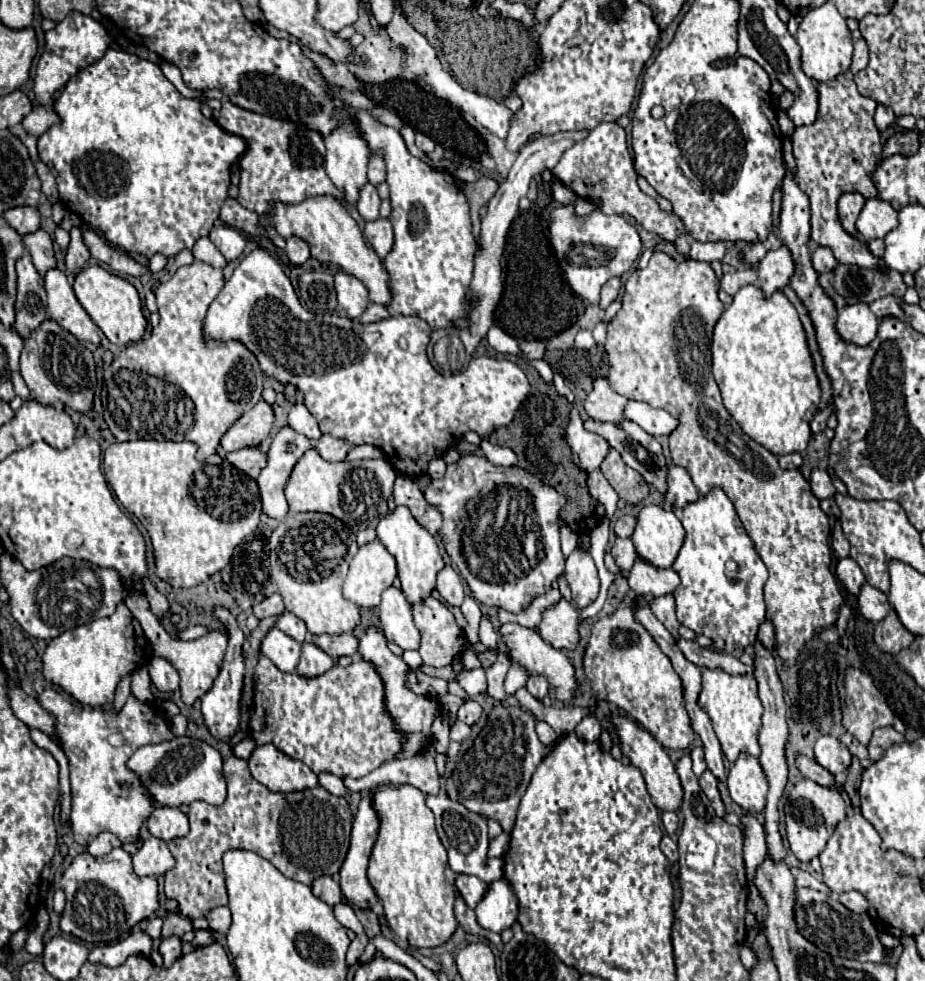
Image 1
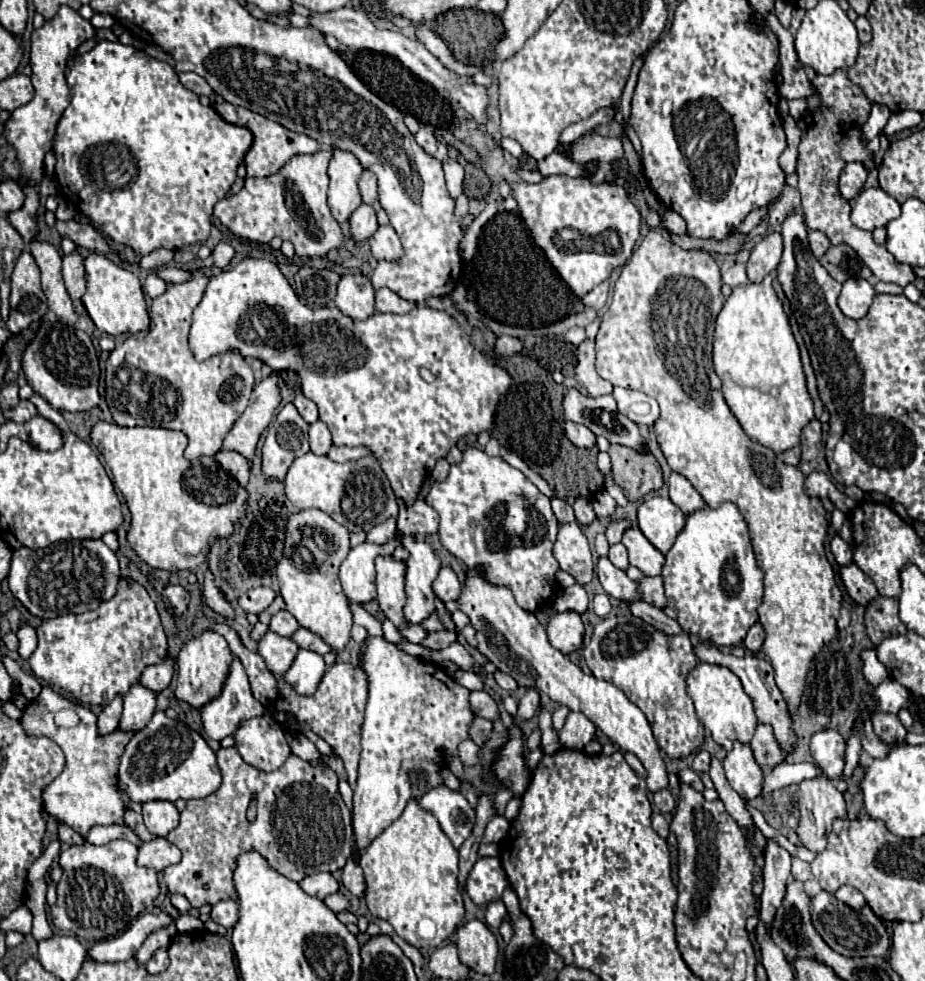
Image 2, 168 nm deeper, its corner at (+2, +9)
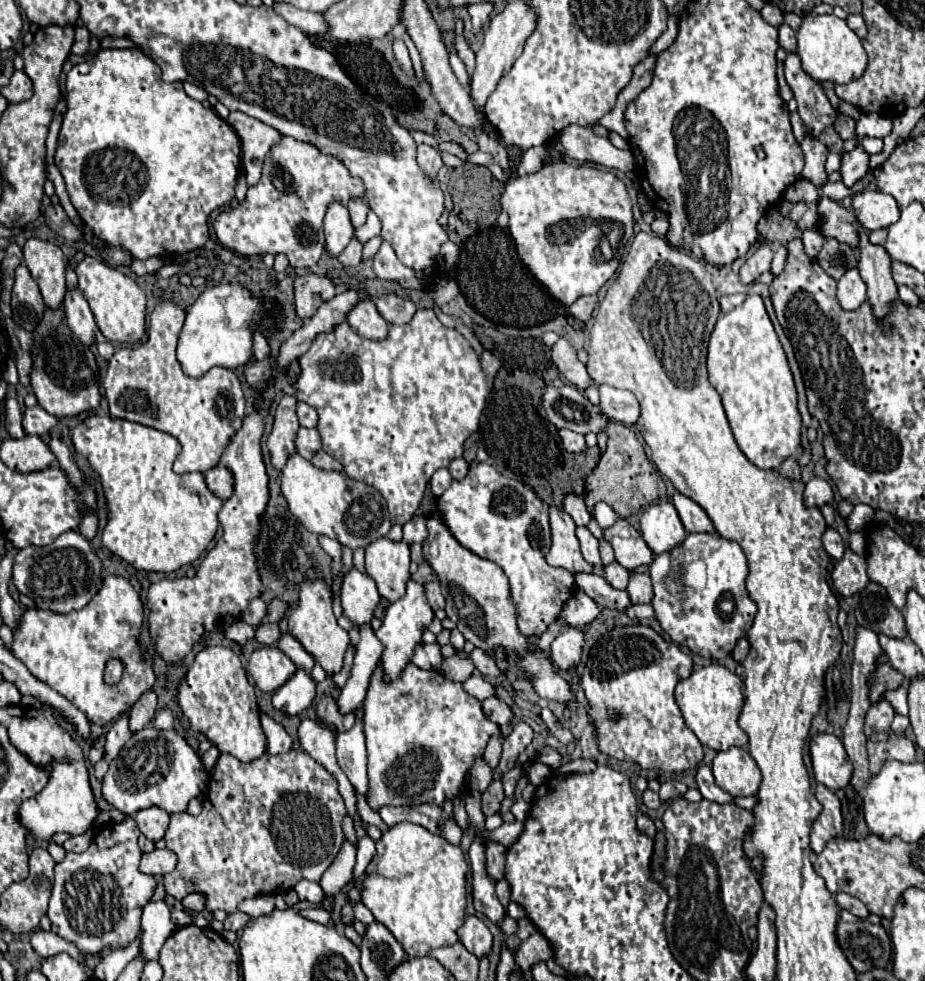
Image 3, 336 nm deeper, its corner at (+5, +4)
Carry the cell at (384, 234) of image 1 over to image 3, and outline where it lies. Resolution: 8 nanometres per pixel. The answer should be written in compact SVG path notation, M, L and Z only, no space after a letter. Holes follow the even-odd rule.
M383 241L381 249L379 249L377 255L373 257L373 271L375 271L375 275L377 275L379 279L397 281L397 283L399 283L401 287L405 287L405 289L421 289L421 283L415 279L413 269L405 267L405 265L397 259L391 243L387 243L387 241Z

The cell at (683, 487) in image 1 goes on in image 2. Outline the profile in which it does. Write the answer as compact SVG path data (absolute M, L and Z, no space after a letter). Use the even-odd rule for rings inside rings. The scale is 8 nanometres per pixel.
M672 472L670 476L670 500L684 512L684 514L692 514L696 510L702 510L706 504L702 500L702 496L694 490L694 486L680 474Z

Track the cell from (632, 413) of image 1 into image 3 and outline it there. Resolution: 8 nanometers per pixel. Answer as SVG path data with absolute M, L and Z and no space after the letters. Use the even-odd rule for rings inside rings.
M601 385L599 395L601 395L601 409L613 421L625 423L629 427L639 421L641 407L639 407L639 401L635 399L635 395L631 395L631 391L621 391L611 385Z

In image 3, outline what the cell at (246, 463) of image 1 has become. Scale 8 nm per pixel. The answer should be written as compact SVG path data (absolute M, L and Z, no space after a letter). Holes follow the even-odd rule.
M215 465L211 471L205 473L205 481L207 487L221 499L229 499L233 495L233 487L235 487L235 479L231 475L231 471L227 471L227 467L223 465Z

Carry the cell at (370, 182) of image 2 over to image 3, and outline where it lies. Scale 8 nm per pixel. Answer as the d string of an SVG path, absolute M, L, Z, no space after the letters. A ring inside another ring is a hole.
M355 197L355 199L351 199L351 201L347 203L347 207L349 207L349 213L351 213L351 223L353 223L355 227L361 227L361 225L365 223L365 219L367 219L367 213L369 213L369 205L367 205L365 197Z

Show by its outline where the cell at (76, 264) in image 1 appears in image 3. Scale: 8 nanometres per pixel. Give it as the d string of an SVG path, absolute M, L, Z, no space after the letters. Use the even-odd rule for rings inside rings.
M79 287L77 289L67 289L63 309L65 309L67 323L69 323L71 331L79 337L81 343L91 345L93 343L93 337L95 337L97 325L95 325L93 313L89 309L89 303L83 297L83 293L81 293Z

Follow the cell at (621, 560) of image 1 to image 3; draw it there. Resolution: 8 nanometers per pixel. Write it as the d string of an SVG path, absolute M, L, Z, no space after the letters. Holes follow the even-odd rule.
M613 561L611 565L605 567L605 579L607 579L615 589L625 589L629 575L631 575L629 569L625 569L623 565L619 565L617 561Z

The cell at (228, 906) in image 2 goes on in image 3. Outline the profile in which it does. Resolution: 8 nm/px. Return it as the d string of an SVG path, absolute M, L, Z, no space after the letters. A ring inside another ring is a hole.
M237 911L237 913L229 913L229 917L223 921L223 925L225 925L225 929L231 929L231 931L237 933L237 931L241 931L245 927L247 921L249 921L249 915Z

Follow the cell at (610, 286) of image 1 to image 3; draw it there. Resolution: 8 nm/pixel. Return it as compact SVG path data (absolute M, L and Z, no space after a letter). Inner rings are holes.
M583 295L569 307L569 313L579 321L589 321L595 305L597 305L597 295Z

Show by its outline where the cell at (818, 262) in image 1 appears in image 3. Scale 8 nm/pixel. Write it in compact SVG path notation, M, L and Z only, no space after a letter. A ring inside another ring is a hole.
M807 229L807 231L803 231L801 241L805 245L805 253L809 257L817 257L817 253L821 251L821 247L825 243L825 237L819 231L815 231L815 229Z

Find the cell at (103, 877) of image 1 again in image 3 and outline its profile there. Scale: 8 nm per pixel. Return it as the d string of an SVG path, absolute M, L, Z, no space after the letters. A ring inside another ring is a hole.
M127 819L123 823L111 823L101 829L97 829L93 843L83 853L67 853L63 863L57 863L55 867L55 883L53 883L53 895L49 901L49 919L51 919L51 931L73 941L83 953L101 953L105 947L125 947L131 943L139 929L141 929L141 911L151 901L155 891L155 879L151 875L141 873L139 859L141 849L137 845L139 839L139 827L133 819Z

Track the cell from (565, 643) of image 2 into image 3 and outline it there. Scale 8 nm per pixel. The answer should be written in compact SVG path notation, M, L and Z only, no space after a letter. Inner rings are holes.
M565 627L551 643L551 661L567 671L579 663L585 643L584 633L575 627Z

